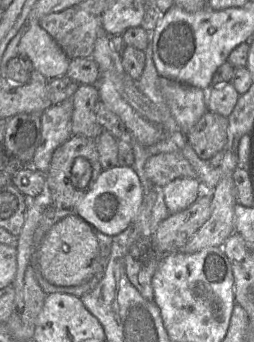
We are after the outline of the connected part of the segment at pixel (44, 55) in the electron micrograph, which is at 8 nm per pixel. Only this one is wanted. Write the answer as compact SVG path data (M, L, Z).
M27 23L17 52L31 59L34 72L42 78L50 80L67 74L70 59L39 23Z

